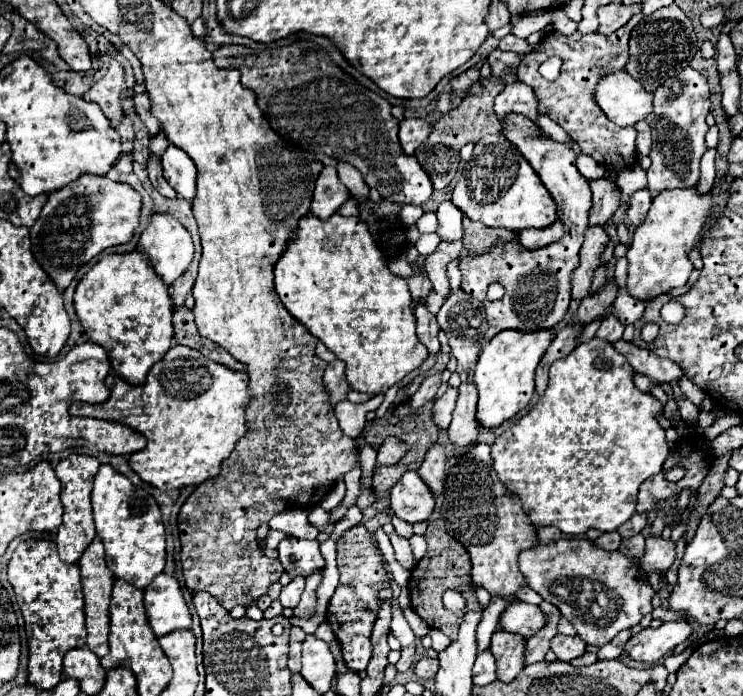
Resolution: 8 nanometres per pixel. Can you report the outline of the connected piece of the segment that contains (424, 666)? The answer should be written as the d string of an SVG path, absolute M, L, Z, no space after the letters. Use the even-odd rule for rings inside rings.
M423 657L421 661L417 661L417 665L415 665L415 673L417 673L417 677L419 679L433 679L435 677L435 673L437 673L437 669L439 669L439 661L437 659L431 659L431 657Z

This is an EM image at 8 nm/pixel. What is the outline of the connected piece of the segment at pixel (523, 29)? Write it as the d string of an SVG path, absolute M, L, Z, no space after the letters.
M549 11L527 13L527 15L519 17L519 19L511 25L511 33L517 35L517 37L527 39L531 33L535 33L535 31L543 31L549 23L551 23L551 13L549 13Z

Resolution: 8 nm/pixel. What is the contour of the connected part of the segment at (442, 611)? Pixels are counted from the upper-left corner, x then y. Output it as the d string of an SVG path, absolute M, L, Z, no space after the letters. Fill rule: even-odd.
M443 519L429 523L427 533L425 533L425 541L427 541L427 555L419 561L419 565L415 567L415 571L411 573L411 579L409 579L411 607L429 627L437 627L439 631L443 631L447 637L451 637L455 641L457 633L459 633L461 619L465 617L465 613L479 609L475 589L471 587L471 559L469 559L469 553L465 551L465 547L455 537L447 535ZM447 589L457 589L467 599L467 607L463 611L453 613L453 611L443 607L441 595Z

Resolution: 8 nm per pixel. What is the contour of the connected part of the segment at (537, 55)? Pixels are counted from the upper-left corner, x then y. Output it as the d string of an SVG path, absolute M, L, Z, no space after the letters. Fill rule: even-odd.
M639 15L633 17L625 27L621 27L613 35L599 35L599 33L583 35L583 33L575 31L573 35L567 37L557 31L551 31L549 37L545 37L539 43L535 53L525 55L523 63L517 69L517 79L521 83L533 87L533 91L539 99L539 113L547 115L555 123L559 123L569 133L569 137L581 145L585 155L589 155L597 163L601 163L609 169L617 169L617 171L635 165L637 131L623 129L623 127L617 127L615 123L609 123L609 119L605 119L605 115L601 115L601 111L593 99L593 89L601 77L625 67L625 63L629 61L629 47L627 47L629 33L637 23L639 23ZM551 55L559 55L563 59L561 75L555 81L543 79L541 73L537 71L539 65Z

